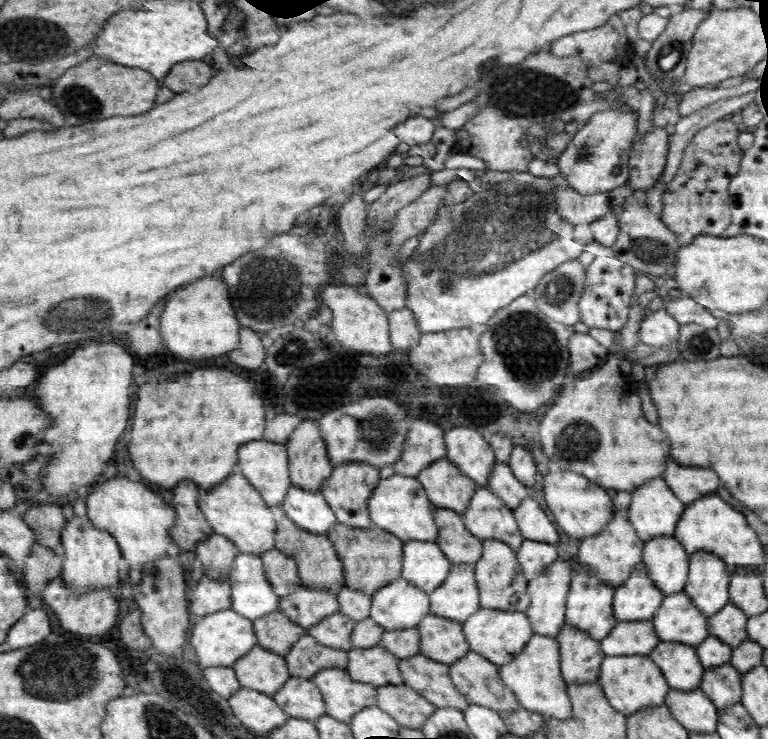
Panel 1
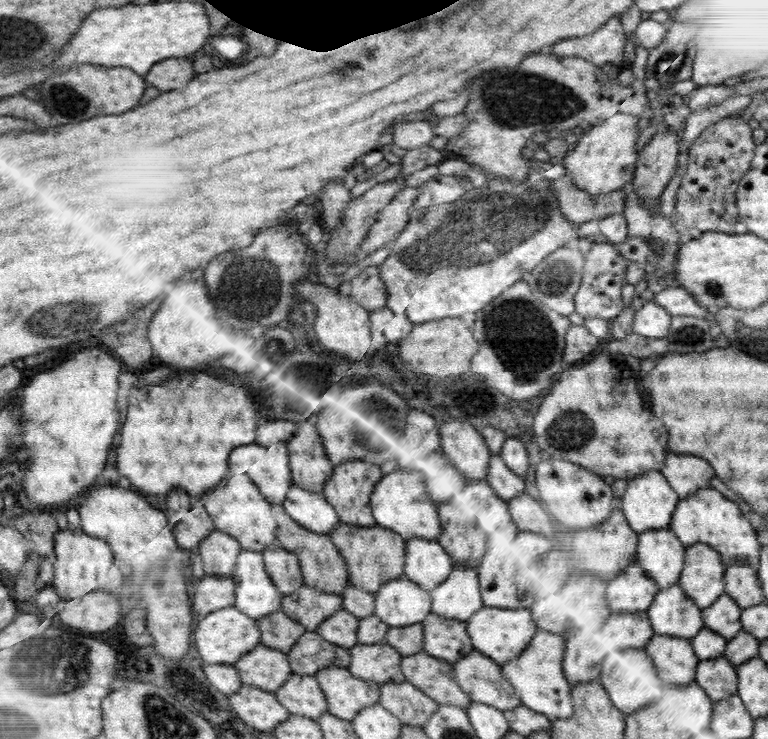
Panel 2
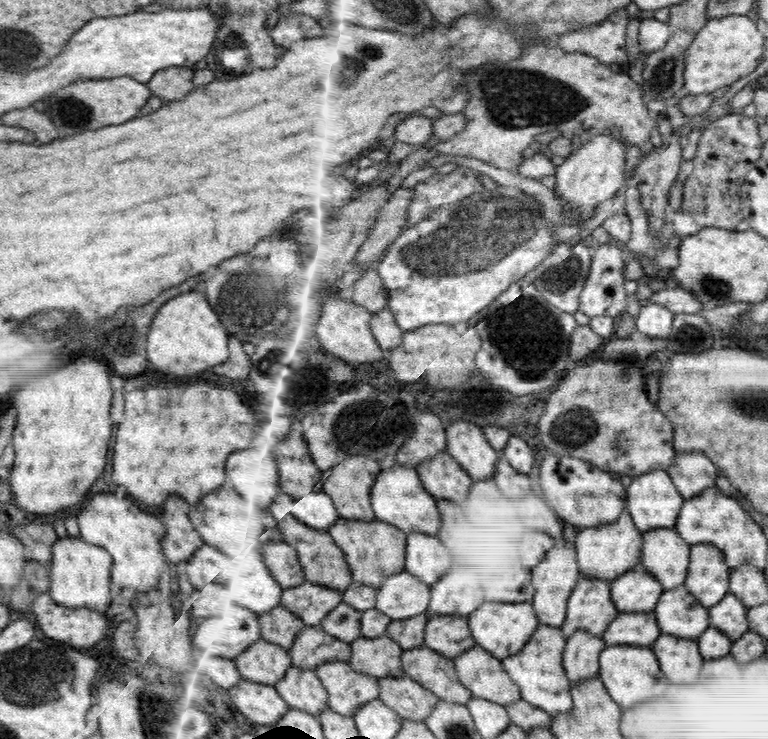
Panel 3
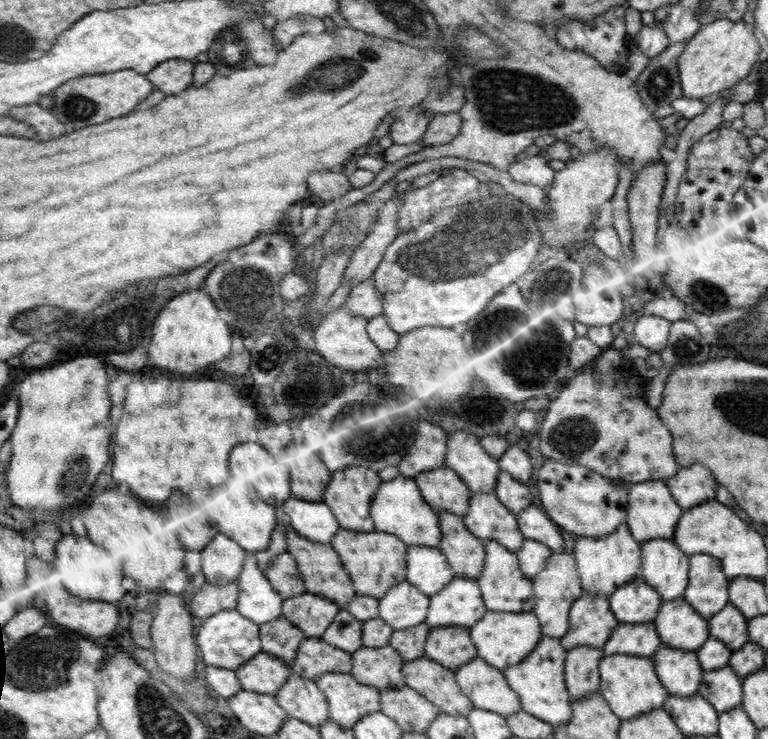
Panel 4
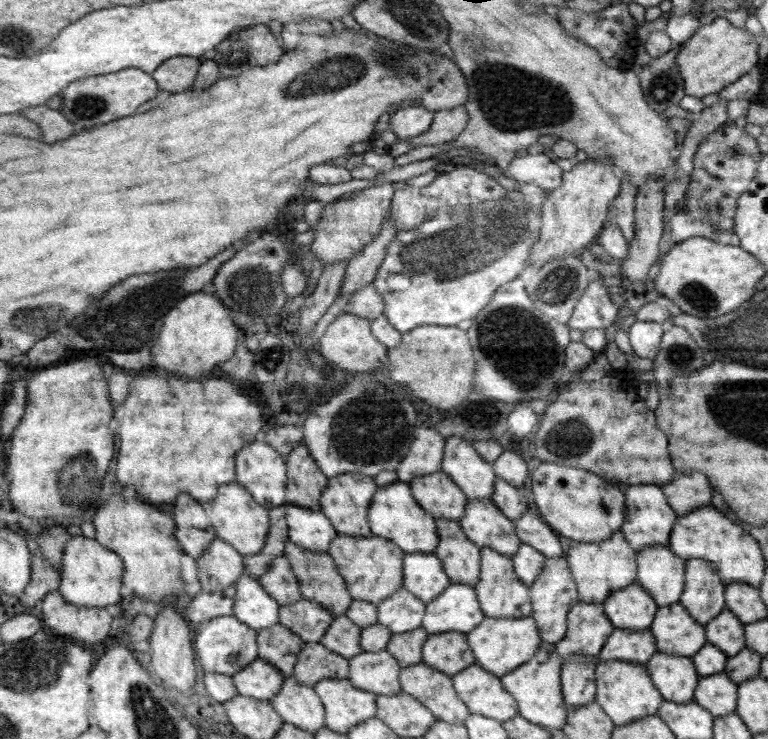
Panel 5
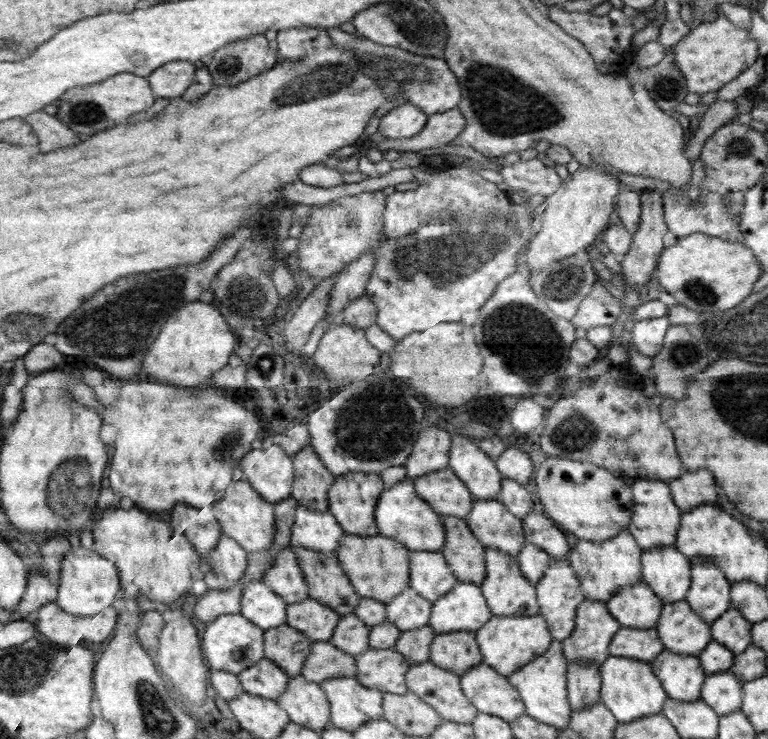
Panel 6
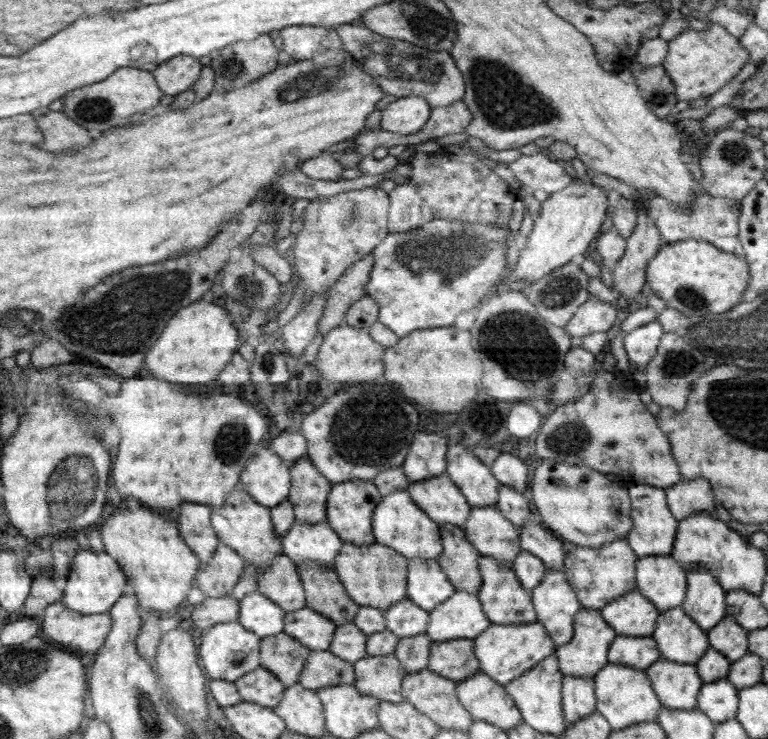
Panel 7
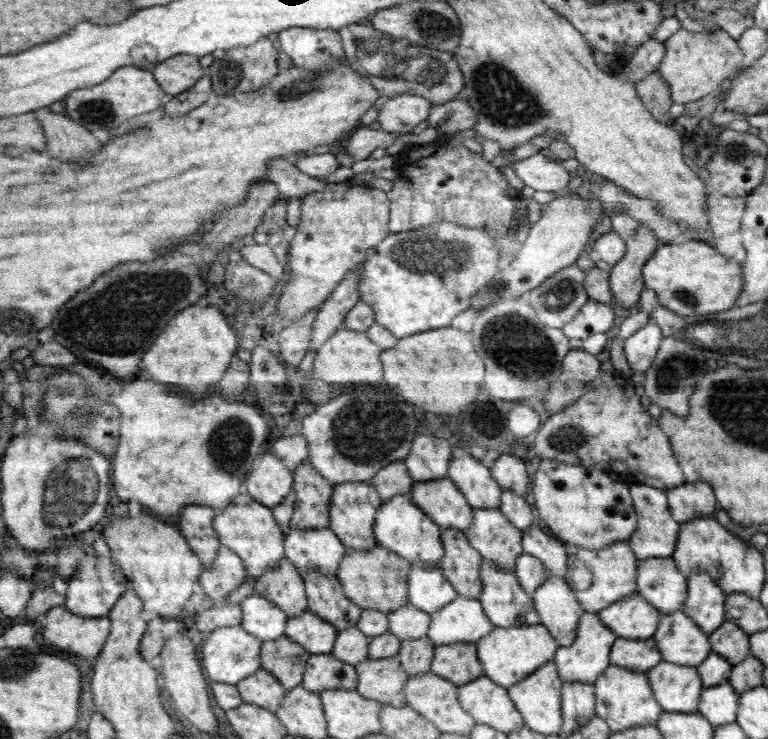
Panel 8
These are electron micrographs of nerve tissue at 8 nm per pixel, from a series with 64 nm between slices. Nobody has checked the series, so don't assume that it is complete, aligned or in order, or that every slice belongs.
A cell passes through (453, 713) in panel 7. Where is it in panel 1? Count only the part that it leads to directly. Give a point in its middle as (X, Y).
(434, 680)

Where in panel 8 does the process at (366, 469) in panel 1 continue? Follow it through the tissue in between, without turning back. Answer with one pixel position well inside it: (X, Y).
(356, 506)

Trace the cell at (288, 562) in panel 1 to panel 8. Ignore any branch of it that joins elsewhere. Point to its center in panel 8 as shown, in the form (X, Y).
(286, 587)

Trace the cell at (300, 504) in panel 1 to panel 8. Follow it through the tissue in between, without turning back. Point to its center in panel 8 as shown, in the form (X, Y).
(313, 551)

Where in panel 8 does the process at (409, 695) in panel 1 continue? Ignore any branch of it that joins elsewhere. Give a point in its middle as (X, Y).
(401, 723)

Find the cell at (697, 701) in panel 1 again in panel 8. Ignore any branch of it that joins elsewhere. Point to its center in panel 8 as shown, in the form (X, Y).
(685, 732)

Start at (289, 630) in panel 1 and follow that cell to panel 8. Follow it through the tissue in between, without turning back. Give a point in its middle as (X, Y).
(287, 660)

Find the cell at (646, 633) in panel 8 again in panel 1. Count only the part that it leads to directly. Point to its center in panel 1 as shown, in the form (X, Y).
(639, 599)

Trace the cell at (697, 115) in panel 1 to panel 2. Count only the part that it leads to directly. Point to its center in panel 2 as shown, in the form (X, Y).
(735, 106)

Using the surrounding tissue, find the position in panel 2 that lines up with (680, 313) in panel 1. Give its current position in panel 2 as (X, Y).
(674, 302)

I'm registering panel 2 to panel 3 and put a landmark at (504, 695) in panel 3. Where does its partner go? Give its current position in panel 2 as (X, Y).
(506, 703)

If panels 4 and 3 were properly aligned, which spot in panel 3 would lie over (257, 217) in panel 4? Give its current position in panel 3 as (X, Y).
(256, 224)

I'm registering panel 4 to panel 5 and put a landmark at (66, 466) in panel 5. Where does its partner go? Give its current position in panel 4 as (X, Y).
(61, 469)

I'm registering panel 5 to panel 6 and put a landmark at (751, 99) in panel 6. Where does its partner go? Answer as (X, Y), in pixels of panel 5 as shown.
(746, 104)

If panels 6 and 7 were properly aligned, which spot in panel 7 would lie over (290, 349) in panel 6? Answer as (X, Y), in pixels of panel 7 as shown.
(295, 344)

